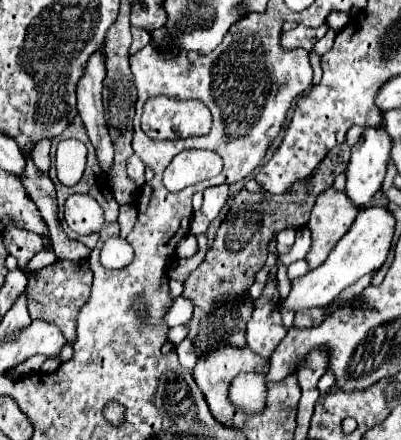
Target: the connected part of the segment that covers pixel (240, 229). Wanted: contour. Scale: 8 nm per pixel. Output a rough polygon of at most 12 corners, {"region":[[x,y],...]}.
{"region":[[343,142],[281,196],[235,194],[185,280],[199,354],[247,344],[247,290],[271,238],[303,228],[345,172]]}

